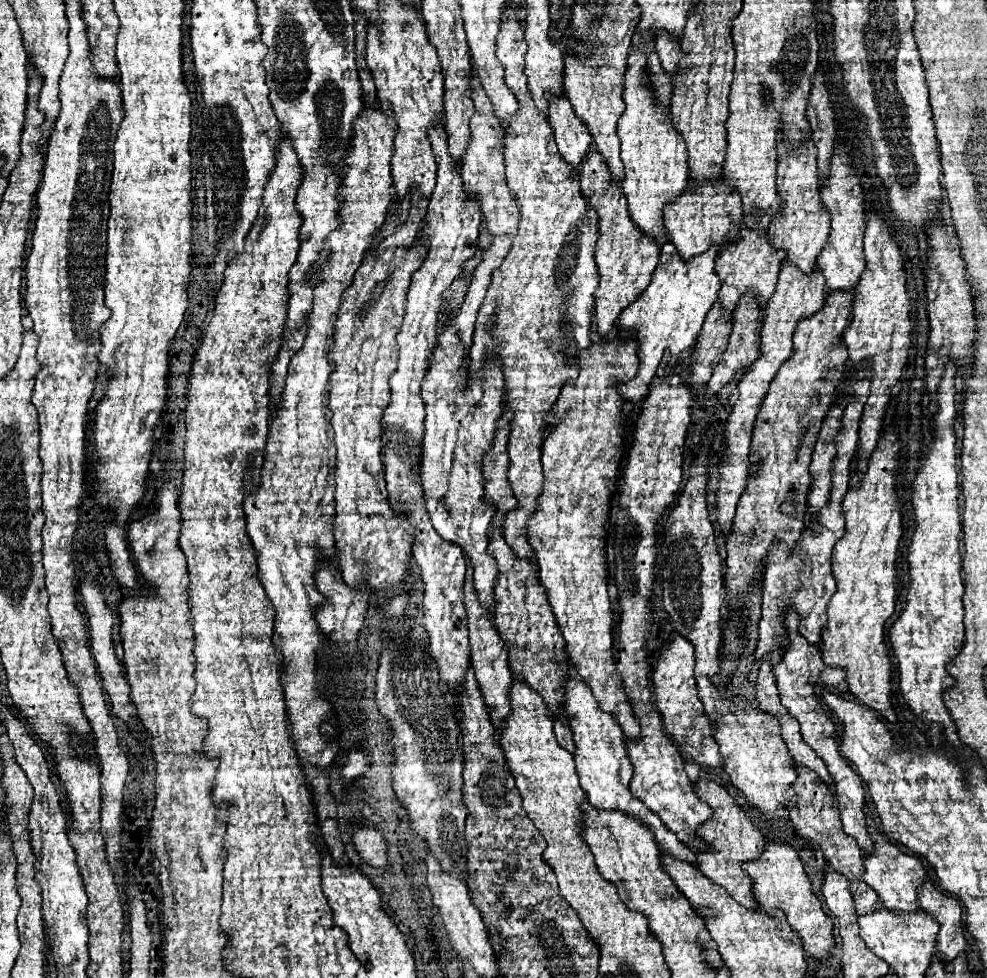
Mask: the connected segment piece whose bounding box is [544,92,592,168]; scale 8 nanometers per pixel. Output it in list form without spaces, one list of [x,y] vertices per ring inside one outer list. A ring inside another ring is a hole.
[[[546,92],[544,96],[548,100],[548,120],[554,130],[558,150],[568,164],[578,168],[590,150],[592,134],[588,126],[584,126],[584,122],[574,114],[564,94],[556,96]]]

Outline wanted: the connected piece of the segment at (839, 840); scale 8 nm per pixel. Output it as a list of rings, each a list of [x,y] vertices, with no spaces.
[[[794,762],[794,770],[798,774],[796,782],[792,784],[796,796],[792,800],[786,802],[786,808],[790,812],[790,820],[794,824],[794,828],[798,830],[798,834],[810,842],[818,842],[820,840],[820,848],[826,856],[826,862],[830,866],[834,866],[838,872],[842,872],[848,880],[850,880],[850,892],[854,896],[856,902],[856,912],[858,914],[868,914],[874,912],[880,906],[878,896],[874,894],[874,890],[870,886],[866,886],[866,882],[862,882],[862,850],[858,848],[858,844],[854,842],[852,836],[848,836],[840,824],[838,818],[838,810],[836,810],[836,802],[834,796],[830,794],[828,786],[818,778],[816,772],[808,770],[802,764]]]

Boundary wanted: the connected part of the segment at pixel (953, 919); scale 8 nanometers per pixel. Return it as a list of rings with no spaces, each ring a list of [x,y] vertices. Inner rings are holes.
[[[928,878],[918,888],[918,906],[930,912],[938,924],[938,952],[944,954],[946,960],[954,960],[964,952],[966,940],[962,934],[962,906],[956,898],[942,892]]]

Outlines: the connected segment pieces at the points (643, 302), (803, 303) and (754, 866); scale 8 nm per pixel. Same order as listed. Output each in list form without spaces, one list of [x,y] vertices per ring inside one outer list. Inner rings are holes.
[[[666,242],[660,252],[660,262],[652,274],[652,282],[620,314],[618,330],[620,334],[628,334],[630,330],[636,332],[638,358],[640,358],[640,368],[636,378],[620,386],[620,394],[628,402],[640,402],[648,394],[648,388],[650,388],[648,384],[656,376],[656,370],[666,350],[670,350],[672,354],[672,360],[668,366],[672,368],[690,350],[690,346],[694,346],[710,306],[718,300],[720,278],[714,270],[716,254],[718,254],[718,246],[710,246],[706,252],[698,254],[698,258],[682,260],[676,246],[672,242]]]
[[[784,260],[780,266],[780,276],[776,282],[776,290],[772,294],[772,298],[768,300],[766,308],[764,308],[764,326],[762,326],[762,356],[752,364],[752,370],[748,370],[744,374],[744,378],[738,384],[740,390],[740,398],[736,402],[736,406],[732,408],[732,414],[726,422],[726,446],[724,446],[724,464],[720,468],[720,488],[716,494],[716,514],[718,514],[718,522],[724,528],[724,534],[730,534],[730,526],[734,520],[734,510],[736,510],[736,502],[748,482],[748,472],[750,472],[750,436],[752,436],[752,428],[754,428],[754,420],[760,408],[762,398],[768,392],[770,380],[776,376],[778,368],[790,358],[790,354],[794,352],[792,348],[792,334],[794,328],[798,324],[798,320],[804,316],[812,316],[816,314],[826,300],[826,280],[822,276],[822,272],[818,272],[818,268],[814,268],[810,274],[800,272],[790,260]]]
[[[766,842],[764,852],[756,860],[746,862],[746,866],[742,866],[742,868],[746,870],[748,878],[752,880],[754,898],[758,900],[758,904],[768,914],[772,914],[776,908],[784,910],[788,924],[800,936],[802,946],[806,952],[810,952],[810,956],[824,958],[826,954],[830,954],[834,950],[832,920],[822,912],[822,904],[812,892],[812,884],[804,872],[804,866],[798,858],[798,852],[790,844]]]

